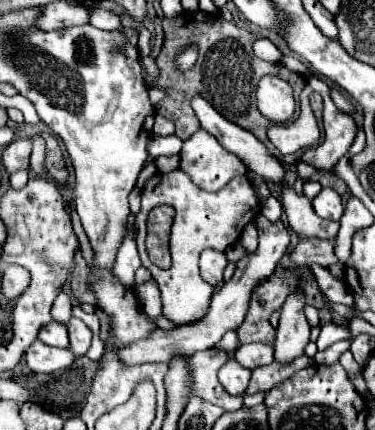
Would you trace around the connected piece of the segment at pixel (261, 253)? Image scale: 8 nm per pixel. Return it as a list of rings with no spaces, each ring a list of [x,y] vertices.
[[[259,215],[255,221],[257,221],[257,227],[259,227],[259,247],[253,253],[249,253],[245,259],[237,261],[237,269],[235,269],[231,281],[223,283],[219,287],[219,291],[213,295],[211,305],[207,309],[207,315],[203,319],[195,321],[195,323],[179,325],[179,327],[175,327],[171,331],[155,329],[155,333],[149,339],[141,339],[137,343],[131,343],[131,345],[123,347],[119,351],[121,361],[125,361],[127,365],[141,365],[141,363],[149,363],[149,361],[171,361],[175,357],[187,359],[195,351],[203,351],[203,349],[213,347],[227,331],[237,329],[243,323],[245,311],[247,311],[247,303],[249,303],[253,287],[261,279],[265,279],[267,275],[273,273],[275,265],[281,261],[285,251],[287,251],[289,241],[291,241],[291,233],[289,233],[287,225],[281,219],[271,223],[263,215]]]

